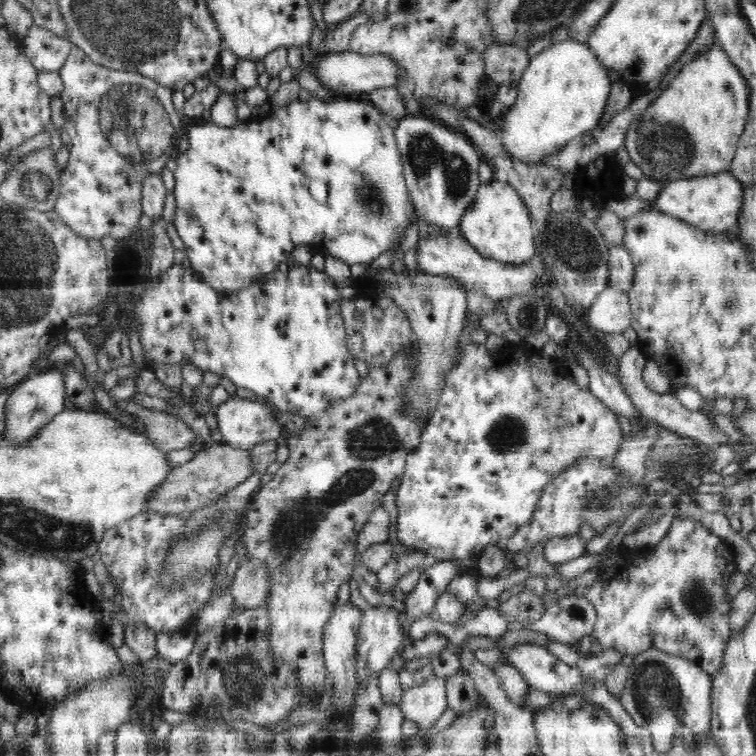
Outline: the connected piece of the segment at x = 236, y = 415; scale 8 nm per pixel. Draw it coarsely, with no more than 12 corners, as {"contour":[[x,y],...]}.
{"contour":[[230,396],[218,406],[222,442],[250,450],[285,430],[270,406]]}

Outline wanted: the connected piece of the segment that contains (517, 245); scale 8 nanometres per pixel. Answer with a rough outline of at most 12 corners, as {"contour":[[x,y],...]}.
{"contour":[[481,183],[457,231],[482,256],[526,264],[529,213],[509,183]]}

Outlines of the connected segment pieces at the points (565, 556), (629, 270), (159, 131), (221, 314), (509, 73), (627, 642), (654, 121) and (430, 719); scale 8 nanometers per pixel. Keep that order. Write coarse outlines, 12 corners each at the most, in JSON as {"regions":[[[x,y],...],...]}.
{"regions":[[[578,533],[554,537],[544,544],[551,566],[568,563],[585,553]],[[607,250],[610,284],[628,293],[634,280],[630,253]],[[96,64],[59,68],[69,160],[56,214],[136,234],[143,182],[180,131],[173,91]],[[290,262],[231,293],[172,264],[136,306],[152,364],[286,420],[362,379],[339,287]],[[517,43],[490,45],[482,55],[486,76],[519,82],[528,51]],[[674,518],[576,590],[592,655],[658,649],[710,676],[732,636],[730,543]],[[718,41],[631,123],[661,184],[728,172],[750,88]],[[434,676],[407,688],[405,719],[422,729],[449,715],[445,681]]]}

